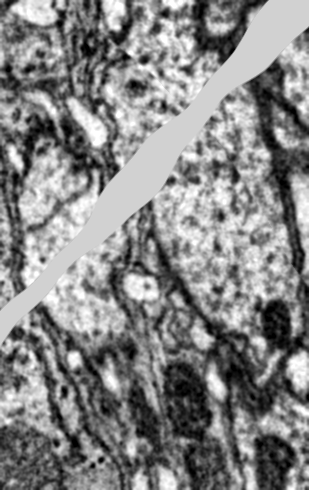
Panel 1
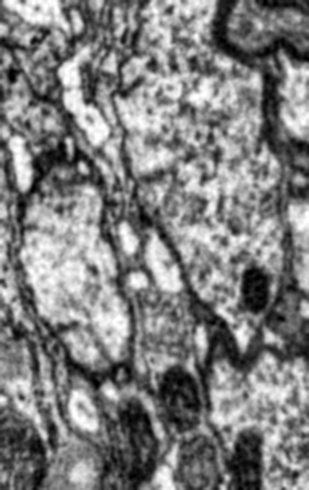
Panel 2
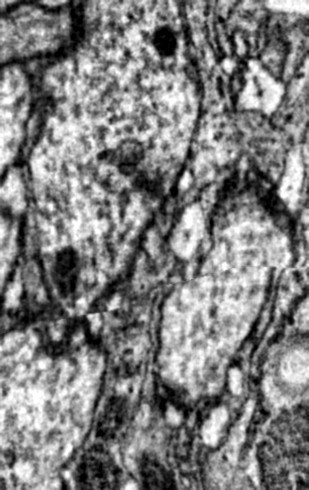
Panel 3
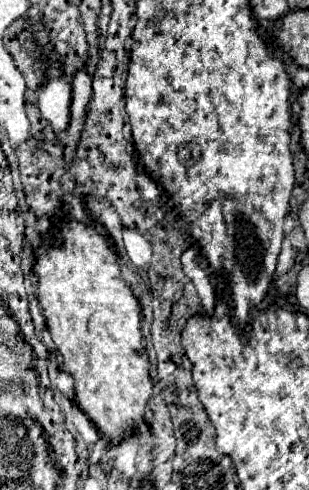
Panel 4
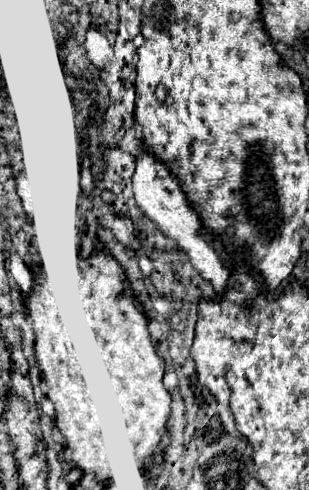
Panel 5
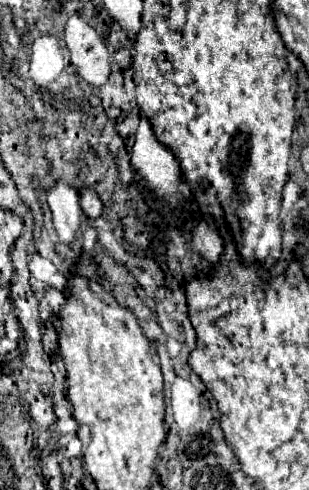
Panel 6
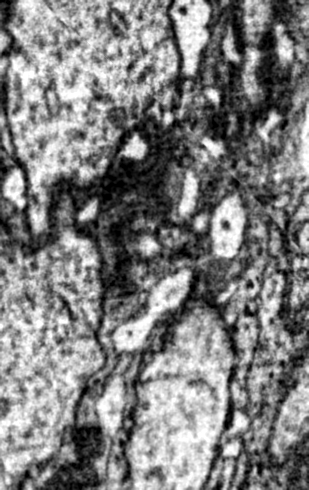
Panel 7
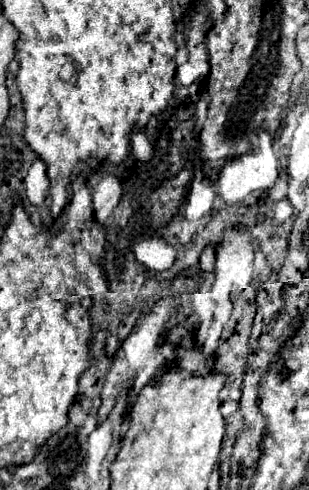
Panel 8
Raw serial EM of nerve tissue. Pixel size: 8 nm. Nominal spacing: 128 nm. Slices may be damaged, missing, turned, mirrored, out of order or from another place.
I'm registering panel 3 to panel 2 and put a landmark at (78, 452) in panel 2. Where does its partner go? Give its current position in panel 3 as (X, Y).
(220, 455)

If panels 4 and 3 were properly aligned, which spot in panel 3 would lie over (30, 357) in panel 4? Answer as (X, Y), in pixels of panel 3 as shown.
(268, 360)

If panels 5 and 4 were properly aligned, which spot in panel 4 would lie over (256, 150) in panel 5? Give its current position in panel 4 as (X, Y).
(241, 148)

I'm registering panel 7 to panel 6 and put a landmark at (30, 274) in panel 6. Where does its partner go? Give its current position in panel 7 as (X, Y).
(271, 265)

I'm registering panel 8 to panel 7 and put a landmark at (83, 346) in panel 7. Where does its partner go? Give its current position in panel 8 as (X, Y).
(80, 356)

